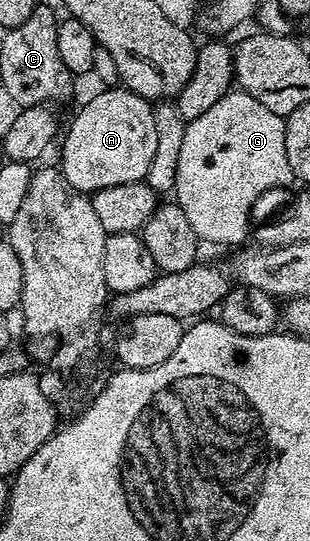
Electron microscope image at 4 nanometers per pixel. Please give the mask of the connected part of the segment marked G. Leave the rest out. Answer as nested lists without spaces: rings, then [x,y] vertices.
[[[241,91],[226,93],[224,99],[220,99],[220,103],[215,103],[208,111],[204,111],[204,115],[200,115],[200,119],[187,121],[186,130],[184,131],[184,143],[180,146],[180,163],[176,163],[176,183],[174,184],[173,196],[176,198],[176,204],[184,211],[184,215],[188,215],[188,223],[192,223],[192,231],[196,231],[196,235],[203,242],[211,241],[214,245],[238,245],[245,237],[249,238],[252,233],[250,212],[253,211],[254,204],[265,193],[270,193],[273,189],[278,189],[281,185],[291,184],[294,181],[292,167],[288,167],[288,151],[284,151],[285,130],[286,123],[283,117],[268,111],[268,107],[264,107],[264,103],[252,99],[252,95]]]

